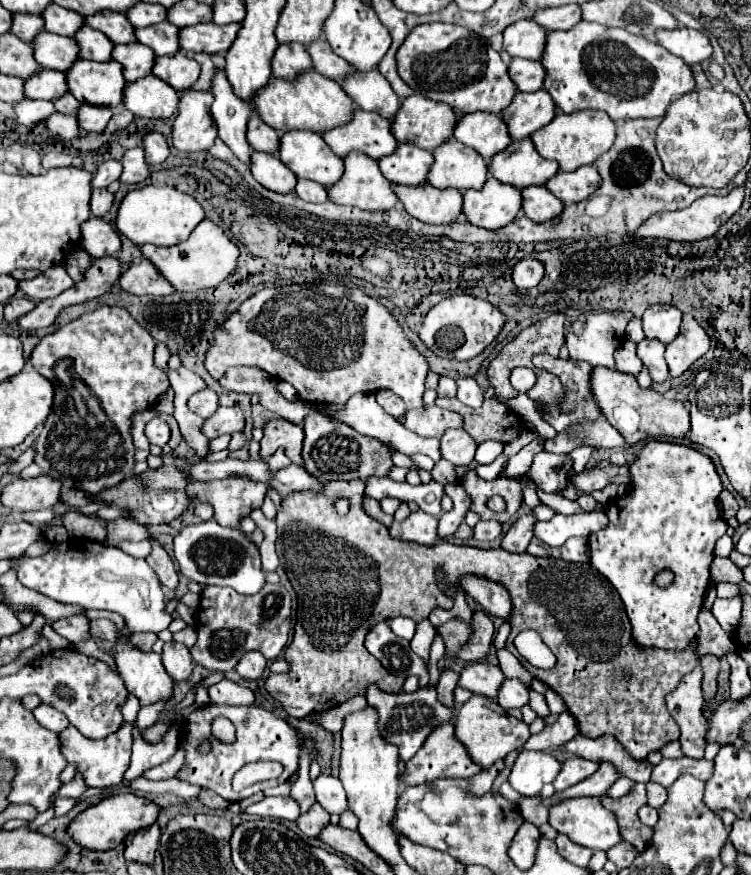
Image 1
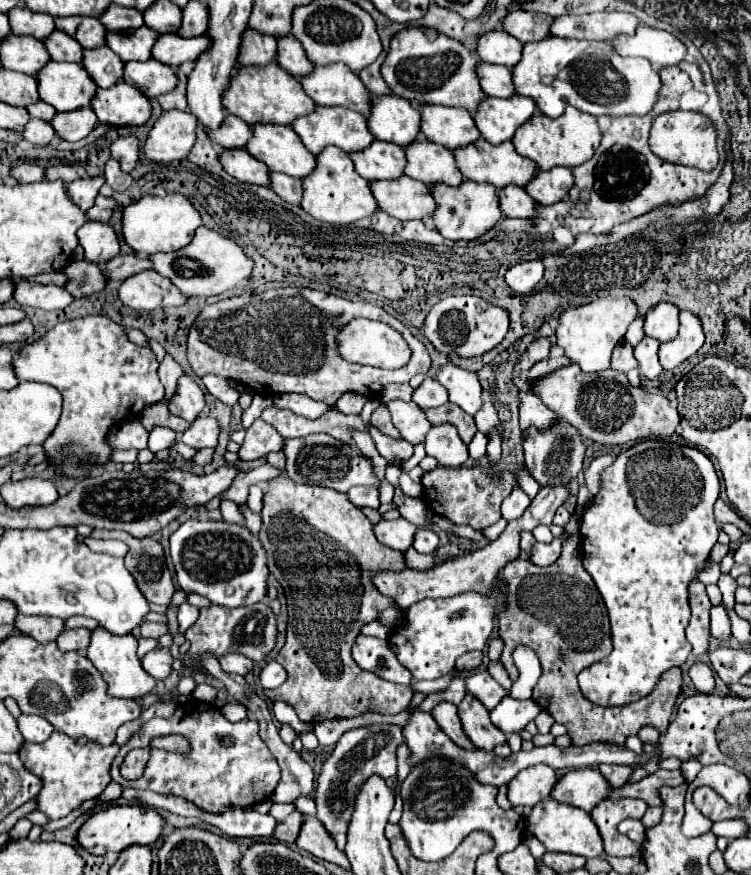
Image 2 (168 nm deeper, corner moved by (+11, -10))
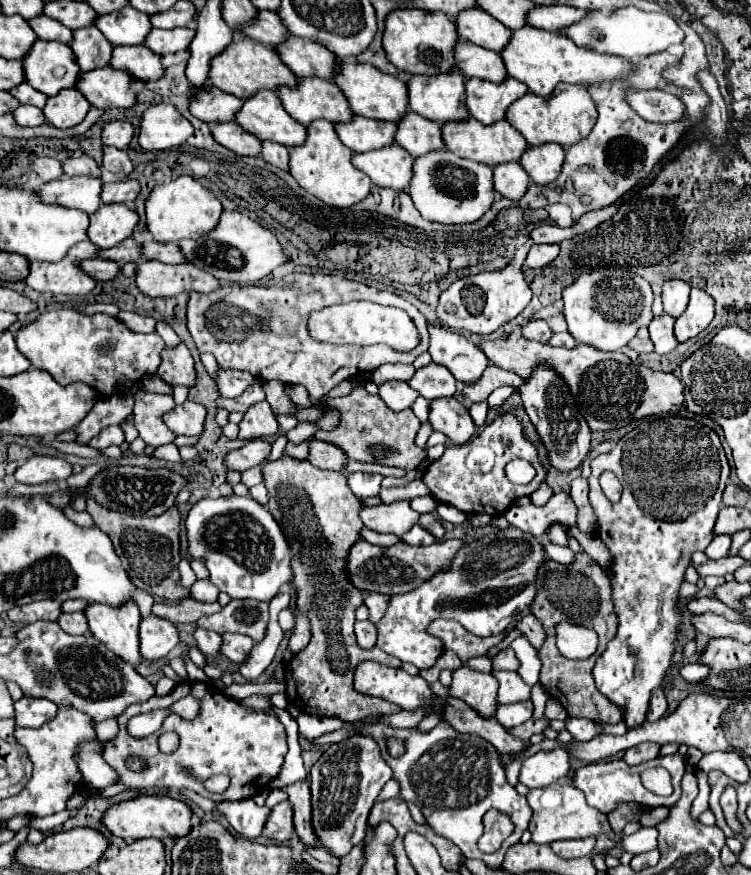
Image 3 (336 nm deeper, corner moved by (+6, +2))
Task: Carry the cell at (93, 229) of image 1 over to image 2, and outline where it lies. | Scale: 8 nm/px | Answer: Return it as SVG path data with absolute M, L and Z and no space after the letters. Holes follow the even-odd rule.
M87 221L79 231L79 245L85 249L85 259L97 265L105 265L119 253L117 233L107 223Z

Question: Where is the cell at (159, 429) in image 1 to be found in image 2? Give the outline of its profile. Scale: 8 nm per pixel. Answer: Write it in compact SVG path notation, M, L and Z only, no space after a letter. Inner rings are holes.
M137 419L123 421L109 431L109 445L113 445L113 449L147 449L147 441L149 431Z

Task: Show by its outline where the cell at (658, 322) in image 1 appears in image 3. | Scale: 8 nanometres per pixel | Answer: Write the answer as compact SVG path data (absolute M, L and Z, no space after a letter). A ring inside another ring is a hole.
M672 279L666 281L662 287L662 301L664 301L664 311L680 317L688 305L688 297L690 297L690 285L686 281L680 279Z

